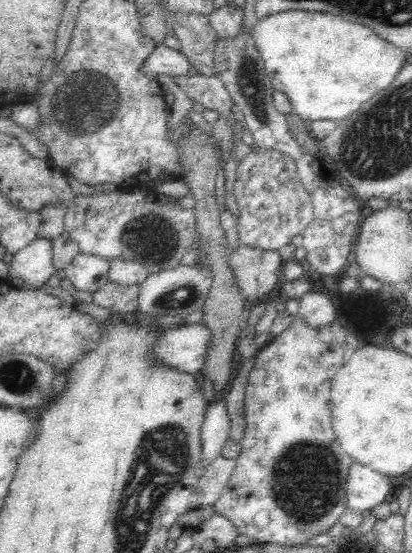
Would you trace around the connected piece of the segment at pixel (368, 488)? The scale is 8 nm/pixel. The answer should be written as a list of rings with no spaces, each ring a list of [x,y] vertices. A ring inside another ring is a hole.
[[[352,462],[346,485],[347,510],[358,514],[389,500],[391,478],[371,467]]]

